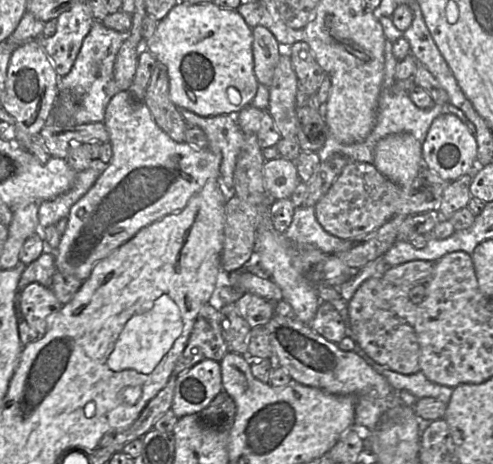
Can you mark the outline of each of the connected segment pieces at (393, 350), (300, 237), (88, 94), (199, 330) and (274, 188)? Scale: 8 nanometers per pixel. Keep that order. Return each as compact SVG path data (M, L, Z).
M381 277L365 280L348 302L350 326L359 348L376 363L410 375L420 370L417 308L409 297L412 287L393 285Z
M315 207L295 208L291 225L284 232L288 240L297 246L313 245L327 254L352 248L352 242L328 233L318 222Z
M99 20L93 21L71 71L59 80L59 91L70 90L79 98L79 109L74 115L74 125L104 121L107 105L113 96L121 91L115 82L113 70L118 51L126 39L127 33L109 29Z
M207 303L197 316L188 343L175 365L174 375L179 376L206 359L220 362L228 352L220 327L219 310Z
M283 157L266 161L263 174L265 188L275 200L290 198L300 182L295 162Z

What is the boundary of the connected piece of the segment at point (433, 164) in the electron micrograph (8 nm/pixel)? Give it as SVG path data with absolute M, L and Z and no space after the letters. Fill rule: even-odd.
M443 113L435 118L422 144L424 167L429 168L442 179L453 182L472 171L477 151L475 135L465 123L451 113Z

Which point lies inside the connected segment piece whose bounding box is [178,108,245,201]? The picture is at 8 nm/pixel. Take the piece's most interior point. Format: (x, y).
(226, 140)

